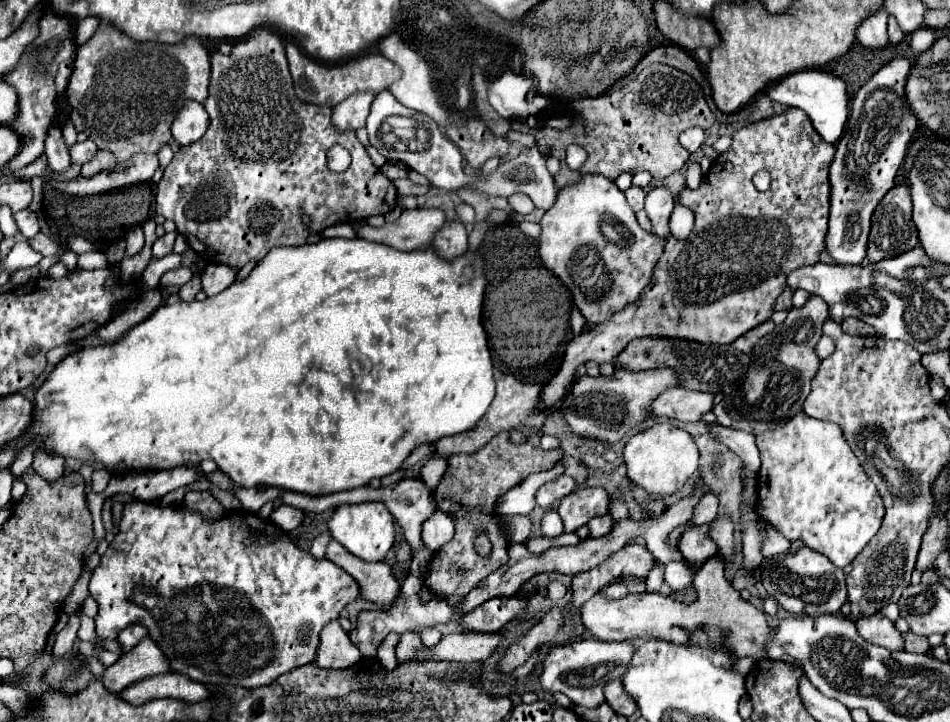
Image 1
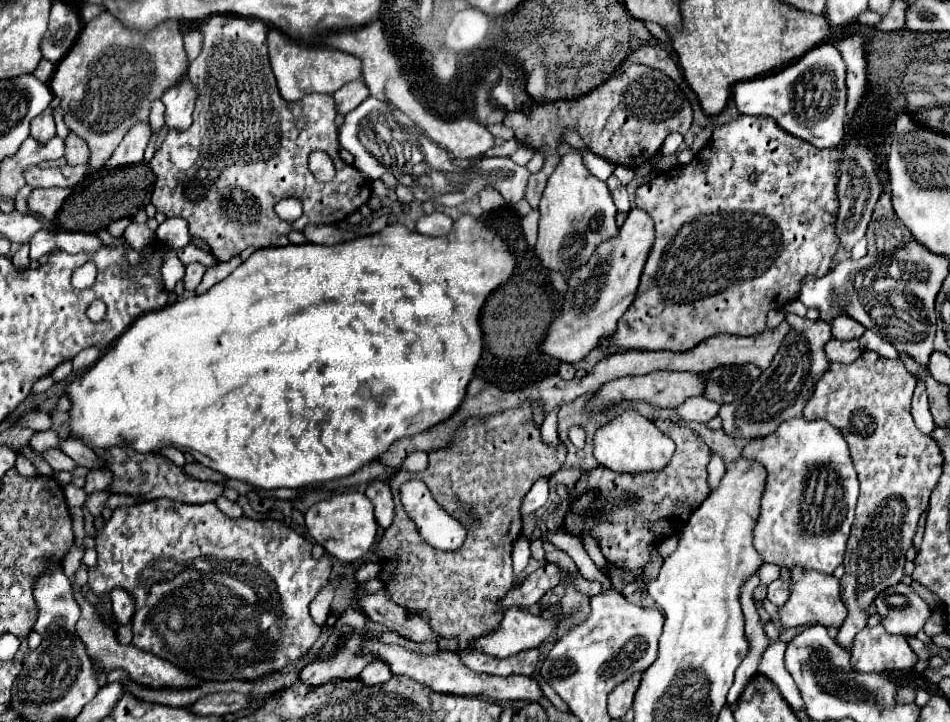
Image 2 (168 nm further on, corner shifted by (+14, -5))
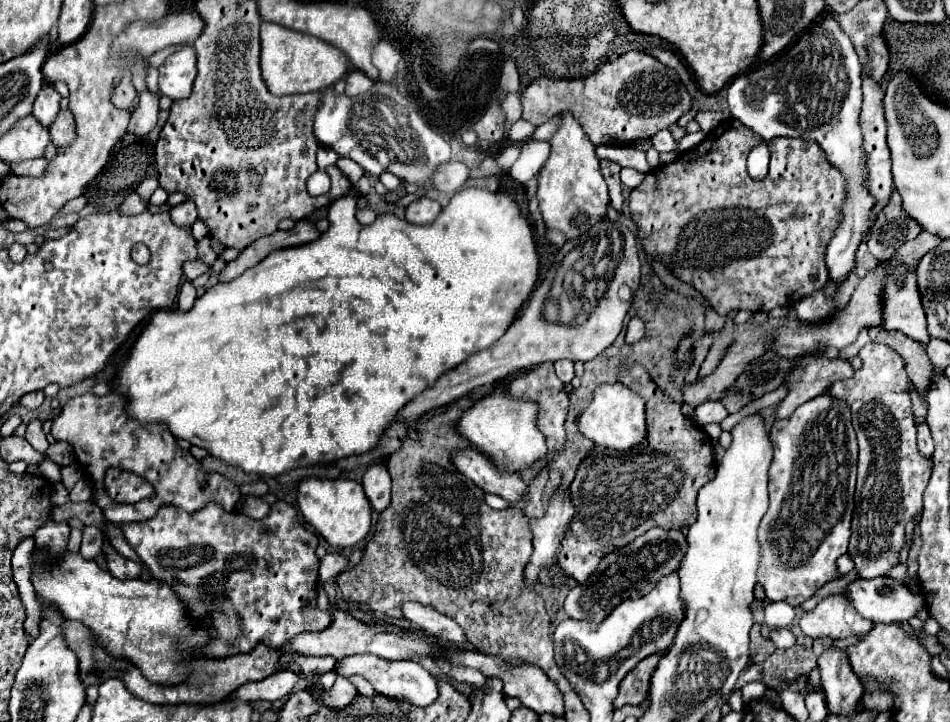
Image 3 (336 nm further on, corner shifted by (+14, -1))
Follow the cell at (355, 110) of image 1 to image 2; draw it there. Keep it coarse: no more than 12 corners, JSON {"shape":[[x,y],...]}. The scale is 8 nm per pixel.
{"shape":[[360,79],[334,93],[336,109],[356,109],[370,93]]}

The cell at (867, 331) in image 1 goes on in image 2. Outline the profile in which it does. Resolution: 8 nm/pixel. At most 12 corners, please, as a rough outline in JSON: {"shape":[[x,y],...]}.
{"shape":[[794,313],[788,341],[744,399],[724,433],[766,437],[802,417],[828,371],[830,325]]}

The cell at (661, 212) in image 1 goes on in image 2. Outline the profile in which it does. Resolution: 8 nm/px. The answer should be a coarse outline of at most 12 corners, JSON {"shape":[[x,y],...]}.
{"shape":[[632,209],[618,235],[564,277],[542,353],[578,363],[616,333],[652,247]]}

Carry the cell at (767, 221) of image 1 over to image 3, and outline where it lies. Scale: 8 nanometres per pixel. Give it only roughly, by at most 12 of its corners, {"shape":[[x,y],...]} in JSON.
{"shape":[[740,121],[646,173],[648,263],[718,315],[828,279],[844,175]]}

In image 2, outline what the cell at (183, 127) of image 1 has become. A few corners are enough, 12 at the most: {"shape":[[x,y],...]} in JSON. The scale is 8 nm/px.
{"shape":[[184,75],[162,95],[168,129],[188,129],[196,89]]}

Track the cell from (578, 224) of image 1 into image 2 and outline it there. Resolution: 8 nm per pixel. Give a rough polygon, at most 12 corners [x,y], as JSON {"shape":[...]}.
{"shape":[[580,151],[540,199],[536,255],[566,275],[614,237],[616,207]]}

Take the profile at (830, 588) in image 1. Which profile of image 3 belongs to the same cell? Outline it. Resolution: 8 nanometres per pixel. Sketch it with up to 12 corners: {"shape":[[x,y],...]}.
{"shape":[[844,593],[824,597],[804,611],[808,637],[866,635],[872,621],[860,617]]}

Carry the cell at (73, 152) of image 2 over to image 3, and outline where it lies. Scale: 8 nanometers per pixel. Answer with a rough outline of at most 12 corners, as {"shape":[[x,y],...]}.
{"shape":[[68,109],[50,127],[52,143],[68,147],[76,139],[76,123]]}

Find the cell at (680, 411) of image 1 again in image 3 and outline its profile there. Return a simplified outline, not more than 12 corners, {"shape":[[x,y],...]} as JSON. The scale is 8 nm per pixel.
{"shape":[[720,401],[694,409],[700,425],[722,423],[728,411]]}

